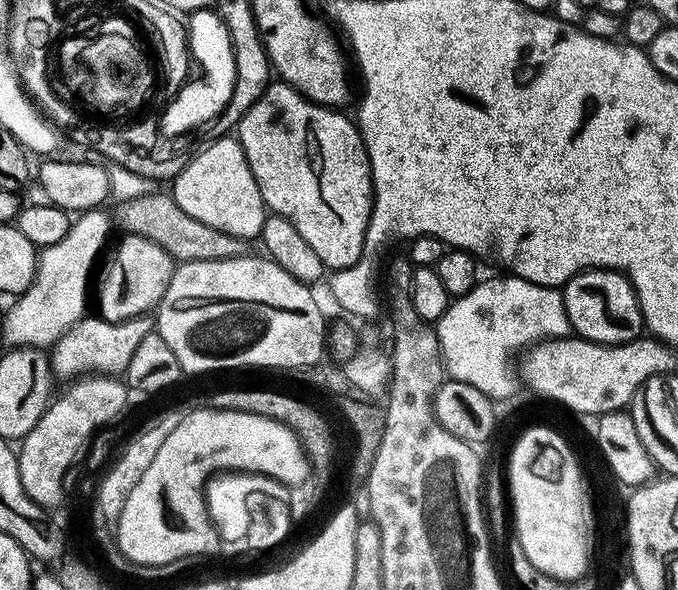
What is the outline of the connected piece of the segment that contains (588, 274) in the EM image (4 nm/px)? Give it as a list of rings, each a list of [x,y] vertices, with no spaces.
[[[586,268],[573,274],[562,291],[568,326],[575,335],[599,344],[625,344],[641,339],[644,315],[636,291],[624,273],[612,268]]]

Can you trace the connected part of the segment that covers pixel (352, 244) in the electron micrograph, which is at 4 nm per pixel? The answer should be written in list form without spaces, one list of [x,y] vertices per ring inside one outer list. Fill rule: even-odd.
[[[272,82],[269,83],[264,93],[257,98],[238,121],[238,127],[240,127],[238,139],[242,150],[246,154],[246,162],[250,162],[250,170],[254,174],[254,182],[258,182],[258,190],[264,199],[265,209],[269,213],[282,218],[290,218],[290,222],[298,230],[298,234],[302,234],[302,238],[306,238],[308,245],[314,249],[314,254],[318,254],[318,258],[322,258],[325,269],[328,270],[349,268],[354,266],[354,262],[358,262],[360,252],[364,249],[366,226],[370,222],[370,214],[372,213],[372,171],[370,170],[368,155],[366,154],[366,146],[363,138],[360,136],[360,130],[355,119],[351,115],[343,116],[344,114],[343,111],[307,100],[294,86],[283,82]]]

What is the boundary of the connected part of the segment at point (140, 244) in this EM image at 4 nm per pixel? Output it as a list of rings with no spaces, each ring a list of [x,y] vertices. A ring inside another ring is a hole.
[[[145,236],[123,237],[125,240],[116,248],[112,261],[100,276],[100,308],[98,314],[110,322],[122,322],[135,316],[151,313],[166,294],[174,271],[174,261],[170,253],[162,250],[160,244],[150,242]]]

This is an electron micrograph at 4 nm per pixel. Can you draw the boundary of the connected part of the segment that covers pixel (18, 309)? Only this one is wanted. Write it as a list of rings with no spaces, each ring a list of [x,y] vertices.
[[[93,210],[91,212],[85,212],[83,214],[77,215],[75,219],[71,221],[68,225],[68,233],[66,238],[62,238],[62,242],[54,242],[54,246],[43,249],[39,253],[38,263],[36,265],[36,277],[32,280],[32,285],[25,290],[25,292],[19,293],[16,305],[9,310],[4,316],[4,340],[5,345],[14,348],[43,348],[45,350],[51,349],[52,345],[56,343],[58,338],[62,338],[62,334],[66,334],[66,330],[70,330],[73,326],[78,323],[78,321],[83,320],[86,315],[86,309],[84,309],[84,303],[88,300],[88,271],[92,268],[92,263],[96,260],[96,255],[104,248],[104,243],[108,240],[108,220],[110,224],[110,216],[104,213],[104,210]]]

